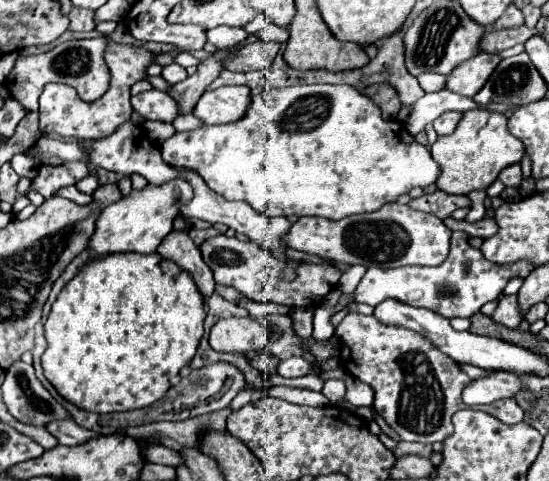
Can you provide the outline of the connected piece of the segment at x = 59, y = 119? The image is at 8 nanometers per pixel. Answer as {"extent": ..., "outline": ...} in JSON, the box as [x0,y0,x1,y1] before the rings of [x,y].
{"extent":[40,40,156,138],"outline":[[[110,40],[106,62],[112,74],[112,82],[108,92],[94,100],[84,102],[78,98],[72,86],[66,84],[48,84],[44,86],[44,92],[40,96],[40,130],[44,134],[58,134],[58,136],[76,136],[76,138],[106,138],[118,130],[124,122],[130,122],[132,106],[130,106],[130,88],[132,84],[146,78],[146,68],[154,64],[156,54],[150,50],[144,50],[140,46],[128,46],[128,44],[116,44]]]}

